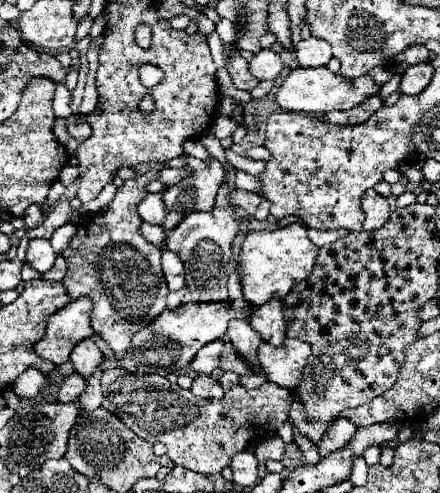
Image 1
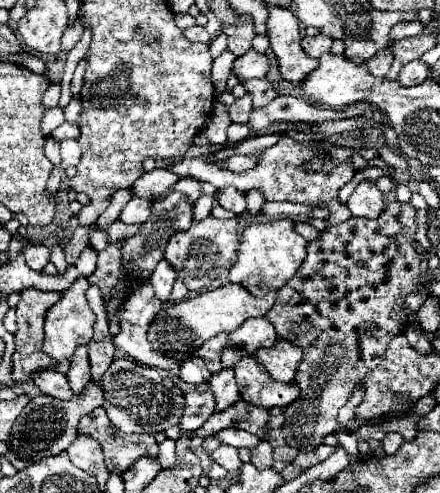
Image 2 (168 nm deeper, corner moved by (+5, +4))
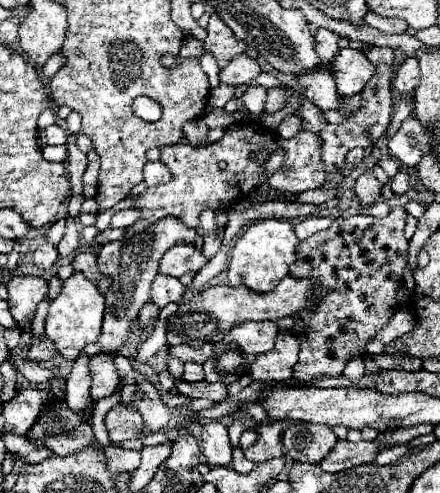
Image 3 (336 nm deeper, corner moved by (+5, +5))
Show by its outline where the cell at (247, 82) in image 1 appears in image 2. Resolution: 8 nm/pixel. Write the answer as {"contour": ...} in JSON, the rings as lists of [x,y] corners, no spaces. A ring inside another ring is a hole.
{"contour":[[[262,78],[262,80],[248,80],[244,86],[246,86],[246,90],[252,94],[256,108],[266,106],[270,100],[274,100],[274,98],[278,96],[278,92],[274,90],[274,86],[272,86],[272,82],[270,82],[268,78]]]}

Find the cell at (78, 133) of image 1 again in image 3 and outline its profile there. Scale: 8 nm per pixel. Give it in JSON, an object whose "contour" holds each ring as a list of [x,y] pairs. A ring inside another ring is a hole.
{"contour":[[[52,125],[46,129],[46,137],[50,145],[64,145],[66,143],[66,131],[60,125]]]}

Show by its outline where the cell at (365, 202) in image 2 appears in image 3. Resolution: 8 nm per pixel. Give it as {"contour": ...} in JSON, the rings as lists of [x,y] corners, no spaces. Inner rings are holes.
{"contour":[[[366,171],[364,175],[360,175],[354,185],[354,193],[358,195],[362,207],[370,207],[376,201],[380,201],[380,189],[382,189],[382,183],[374,177],[372,171]]]}

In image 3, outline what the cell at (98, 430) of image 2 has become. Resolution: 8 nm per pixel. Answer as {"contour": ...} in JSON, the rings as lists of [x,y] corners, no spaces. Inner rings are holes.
{"contour":[[[124,405],[112,407],[106,413],[104,423],[106,423],[112,443],[124,443],[128,439],[138,439],[140,433],[144,431],[144,423],[142,423],[140,413],[132,407],[124,407]]]}

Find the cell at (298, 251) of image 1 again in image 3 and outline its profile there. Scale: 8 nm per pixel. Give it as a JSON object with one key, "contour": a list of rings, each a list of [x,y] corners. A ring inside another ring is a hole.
{"contour":[[[260,219],[252,223],[238,239],[230,253],[228,265],[228,283],[232,287],[246,285],[252,291],[268,293],[272,291],[282,277],[288,275],[288,267],[296,261],[296,245],[298,237],[294,235],[294,227],[286,219]]]}

